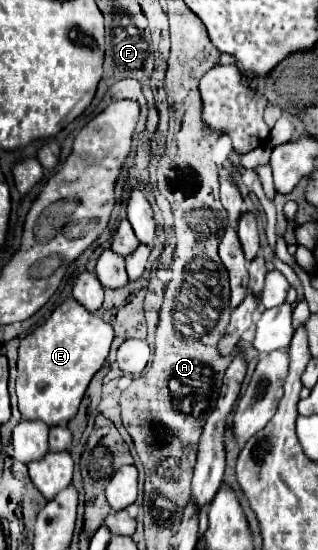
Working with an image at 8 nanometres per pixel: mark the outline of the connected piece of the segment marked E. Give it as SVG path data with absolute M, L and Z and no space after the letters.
M66 298L40 328L20 342L16 396L22 418L42 420L50 428L66 426L76 416L92 376L102 368L112 338L114 330L108 322L86 312L74 298Z

